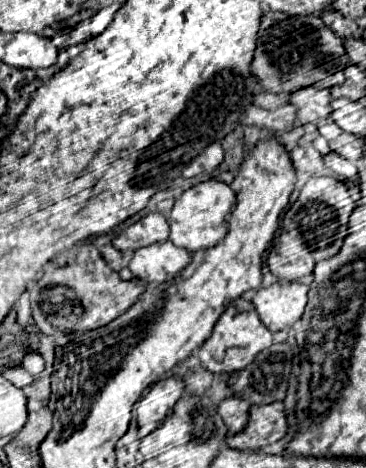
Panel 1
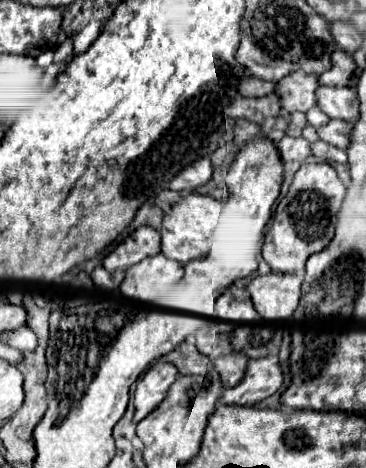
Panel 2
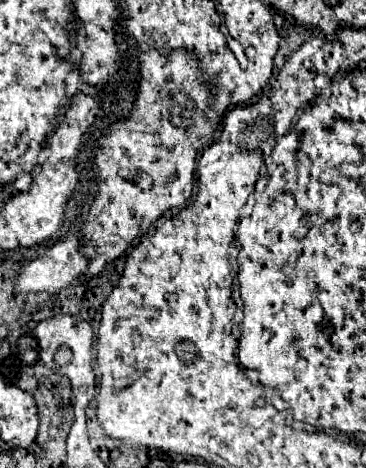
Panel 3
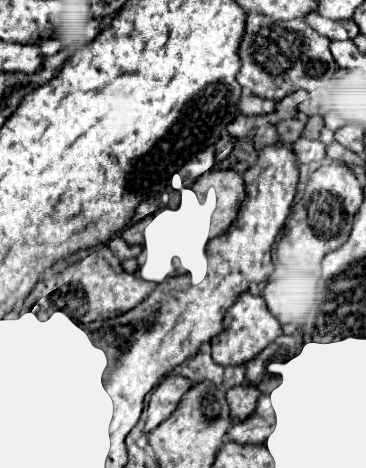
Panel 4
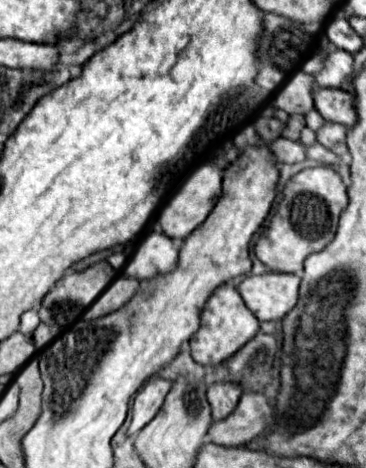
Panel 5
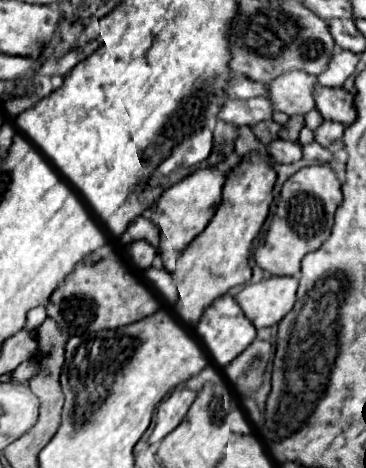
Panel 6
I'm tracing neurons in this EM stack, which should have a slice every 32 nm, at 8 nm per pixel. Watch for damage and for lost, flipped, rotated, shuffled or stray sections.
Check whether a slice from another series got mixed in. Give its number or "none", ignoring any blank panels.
3

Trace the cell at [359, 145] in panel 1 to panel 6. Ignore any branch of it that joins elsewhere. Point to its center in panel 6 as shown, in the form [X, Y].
[330, 134]

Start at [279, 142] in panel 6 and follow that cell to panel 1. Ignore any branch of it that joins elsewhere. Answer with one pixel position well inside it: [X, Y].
[309, 159]

